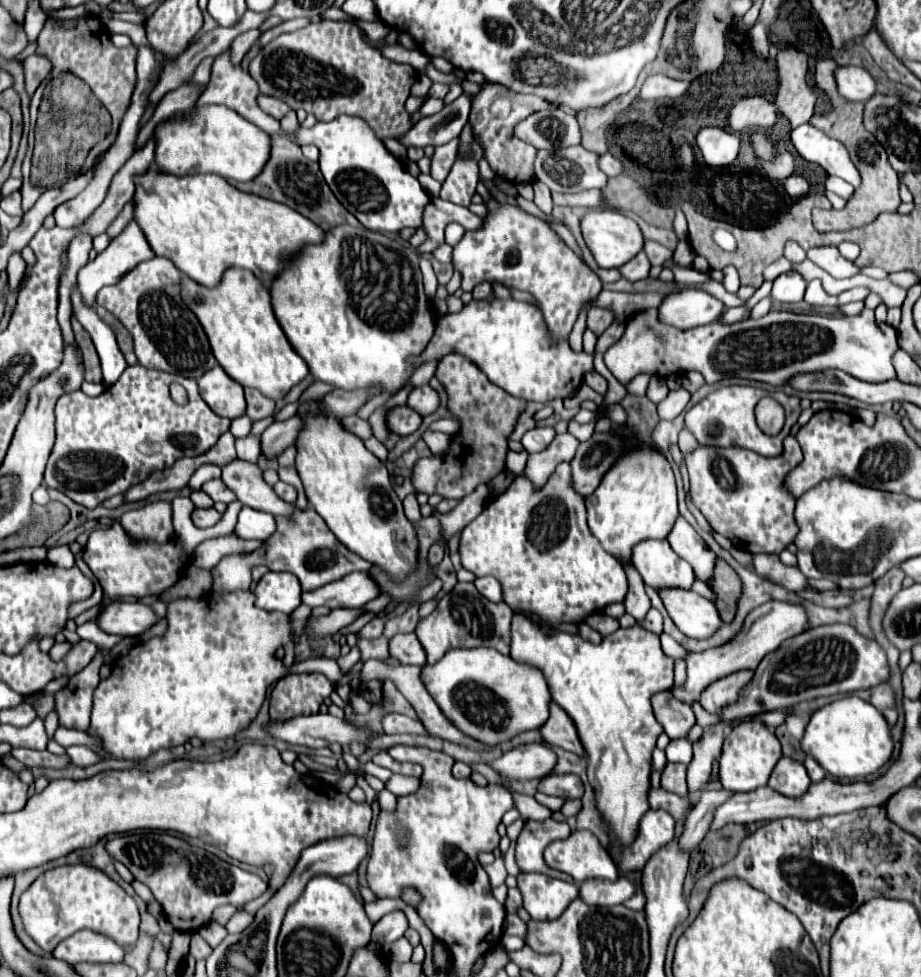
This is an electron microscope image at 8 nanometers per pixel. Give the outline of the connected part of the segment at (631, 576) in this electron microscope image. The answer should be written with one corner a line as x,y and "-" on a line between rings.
625,567
625,571
627,571
627,579
629,579
629,593
627,593
623,605
625,605
625,611
639,621
639,619
645,617
645,613
651,607
649,597
647,597
647,593
643,589
641,575
633,567

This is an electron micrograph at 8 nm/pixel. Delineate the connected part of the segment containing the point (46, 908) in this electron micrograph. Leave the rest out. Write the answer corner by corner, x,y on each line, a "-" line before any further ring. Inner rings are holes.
63,865
39,875
21,895
19,915
29,937
47,953
79,929
109,935
121,947
139,939
139,909
133,897
103,871
89,865

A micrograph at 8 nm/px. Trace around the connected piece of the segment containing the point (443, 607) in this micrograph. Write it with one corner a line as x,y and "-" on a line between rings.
457,583
451,593
447,593
435,611
421,619
417,625
417,637
427,651
427,663
437,663
453,647
493,647
499,653
509,653
509,625
511,625
511,607
507,603
491,603
483,597
473,583

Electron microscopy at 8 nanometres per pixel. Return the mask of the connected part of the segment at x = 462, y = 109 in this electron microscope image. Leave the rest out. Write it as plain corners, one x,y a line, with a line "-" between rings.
461,93
453,103
445,105
439,113
421,117
413,129
401,139
403,145
415,145
415,147
425,147
425,145
443,145
449,143
453,137
461,133
461,129
467,123
471,107
471,95

